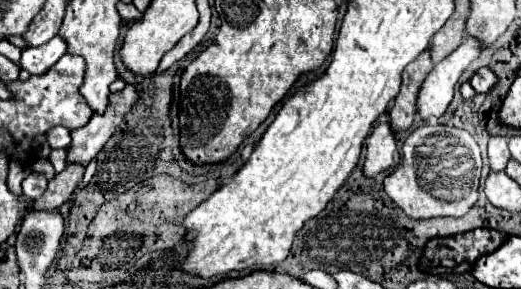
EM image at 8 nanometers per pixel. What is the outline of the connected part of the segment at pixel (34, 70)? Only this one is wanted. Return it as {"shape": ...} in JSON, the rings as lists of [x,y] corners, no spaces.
{"shape":[[[54,37],[40,47],[30,47],[22,51],[22,67],[32,75],[44,75],[52,69],[52,65],[66,53],[66,41],[62,37]]]}

